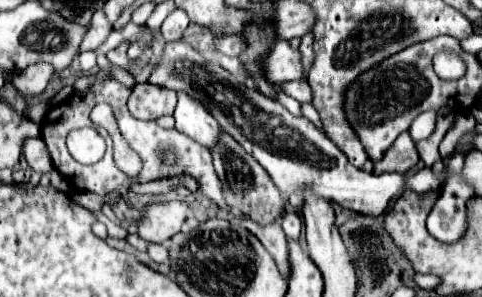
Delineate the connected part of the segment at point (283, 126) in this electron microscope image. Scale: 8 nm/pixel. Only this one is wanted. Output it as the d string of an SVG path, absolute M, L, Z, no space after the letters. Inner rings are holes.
M183 39L167 43L163 57L157 59L157 67L149 81L173 91L187 91L189 95L195 95L211 111L211 115L215 115L219 125L229 131L241 143L241 147L263 165L281 193L289 195L303 191L303 187L311 187L317 195L323 195L345 209L379 217L387 211L389 201L397 195L399 189L409 187L425 193L429 189L439 189L445 183L447 169L439 177L433 175L431 169L421 169L413 177L399 173L375 175L357 169L325 133L313 127L313 123L293 117L279 101L263 99L259 91L243 87L243 83L239 83L229 71L205 61Z

